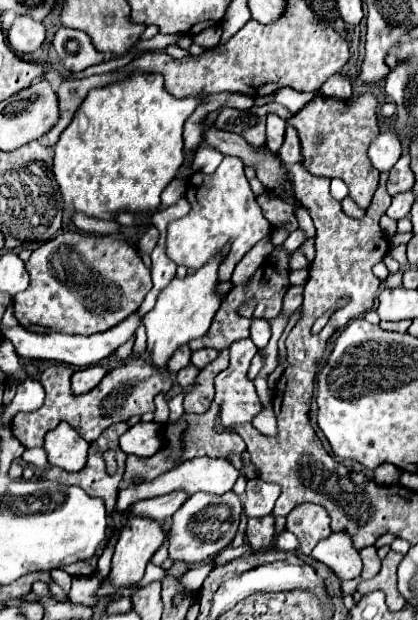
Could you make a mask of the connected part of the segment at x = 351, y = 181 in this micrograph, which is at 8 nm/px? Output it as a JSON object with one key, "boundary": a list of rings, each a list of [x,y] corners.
{"boundary":[[[362,93],[350,99],[330,99],[314,97],[302,111],[290,117],[288,125],[296,127],[302,147],[302,165],[306,171],[318,177],[340,177],[348,189],[350,197],[358,205],[368,205],[378,187],[378,171],[368,159],[368,143],[378,135],[376,123],[376,95]]]}

